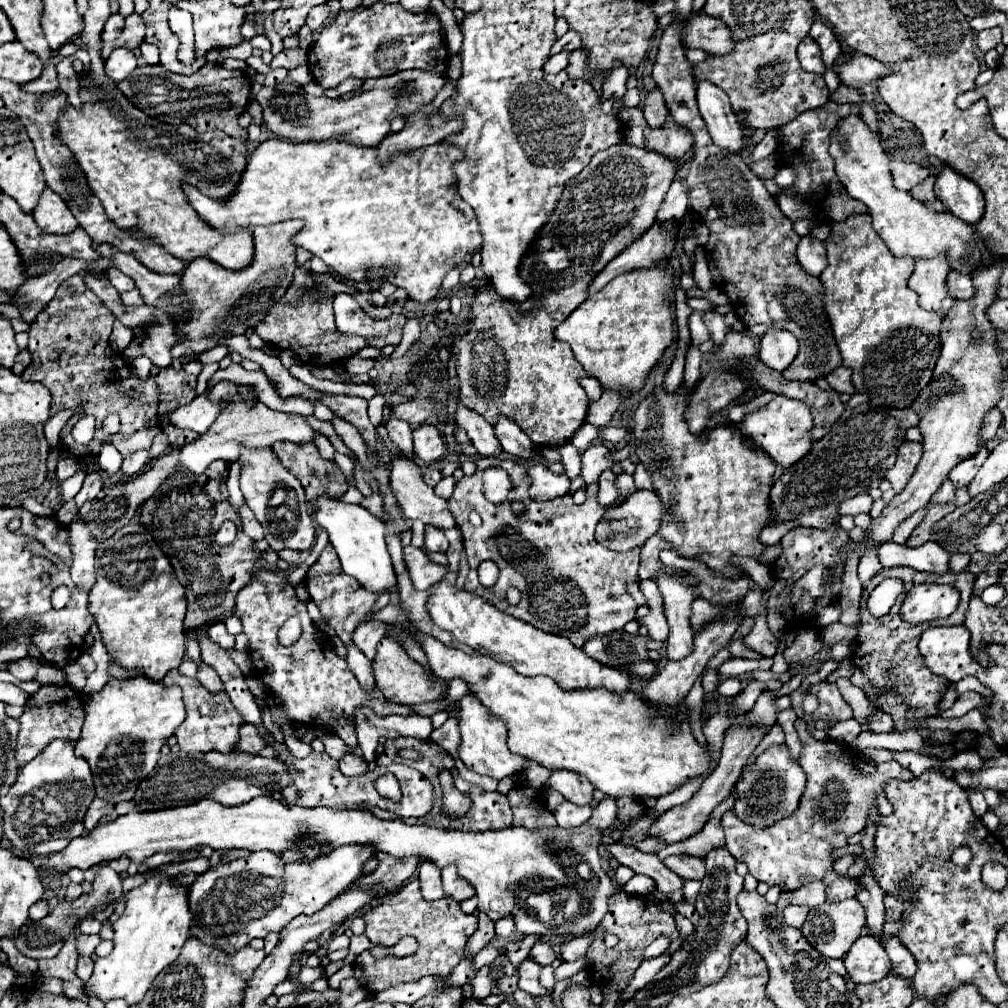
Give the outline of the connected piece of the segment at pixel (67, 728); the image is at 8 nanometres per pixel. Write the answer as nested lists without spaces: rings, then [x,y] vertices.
[[[43,685],[29,699],[31,701],[25,705],[25,713],[19,717],[21,729],[17,735],[17,753],[15,753],[19,767],[25,765],[27,759],[33,759],[33,755],[37,755],[47,743],[51,743],[57,737],[77,741],[83,723],[83,701],[79,691],[61,685]]]

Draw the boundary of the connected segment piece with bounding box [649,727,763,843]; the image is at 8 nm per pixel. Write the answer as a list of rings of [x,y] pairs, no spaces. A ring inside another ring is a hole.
[[[733,727],[733,731],[727,731],[719,763],[711,771],[711,775],[703,781],[701,789],[687,803],[677,805],[677,807],[665,811],[661,815],[661,819],[657,819],[659,823],[657,823],[657,827],[653,827],[653,831],[649,831],[649,835],[657,835],[657,837],[661,837],[667,843],[677,843],[677,841],[689,839],[691,835],[699,833],[703,829],[703,825],[707,823],[711,811],[717,807],[717,803],[731,793],[731,787],[737,783],[739,773],[743,771],[743,765],[745,765],[747,757],[759,745],[761,739],[763,739],[763,735],[761,735],[761,731],[757,731],[757,727]]]

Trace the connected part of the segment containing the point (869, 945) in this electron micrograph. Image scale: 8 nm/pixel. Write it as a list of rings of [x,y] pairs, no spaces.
[[[859,937],[843,957],[853,983],[873,983],[891,973],[891,961],[883,945],[873,937]]]

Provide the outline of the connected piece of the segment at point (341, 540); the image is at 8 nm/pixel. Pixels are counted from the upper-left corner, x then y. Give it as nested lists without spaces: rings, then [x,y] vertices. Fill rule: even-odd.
[[[319,495],[311,507],[309,515],[315,523],[319,523],[327,533],[329,541],[335,547],[341,567],[347,575],[355,577],[369,591],[391,591],[395,587],[395,573],[391,565],[391,557],[385,545],[385,523],[371,515],[365,507],[343,503],[339,497]]]

